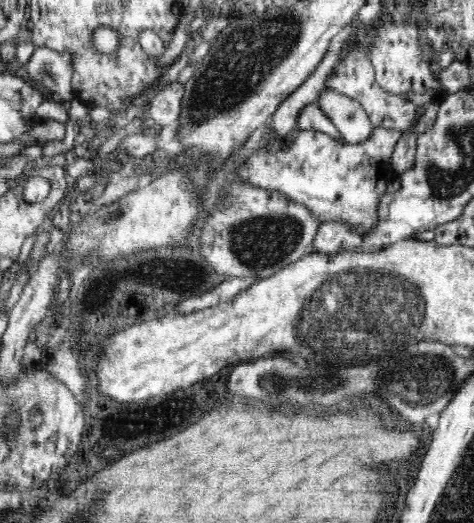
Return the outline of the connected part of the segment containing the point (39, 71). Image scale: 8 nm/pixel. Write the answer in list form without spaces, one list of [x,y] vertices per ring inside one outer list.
[[[35,47],[25,67],[32,83],[56,91],[63,100],[71,101],[74,98],[71,53],[66,51],[60,56],[59,52],[50,48]]]

